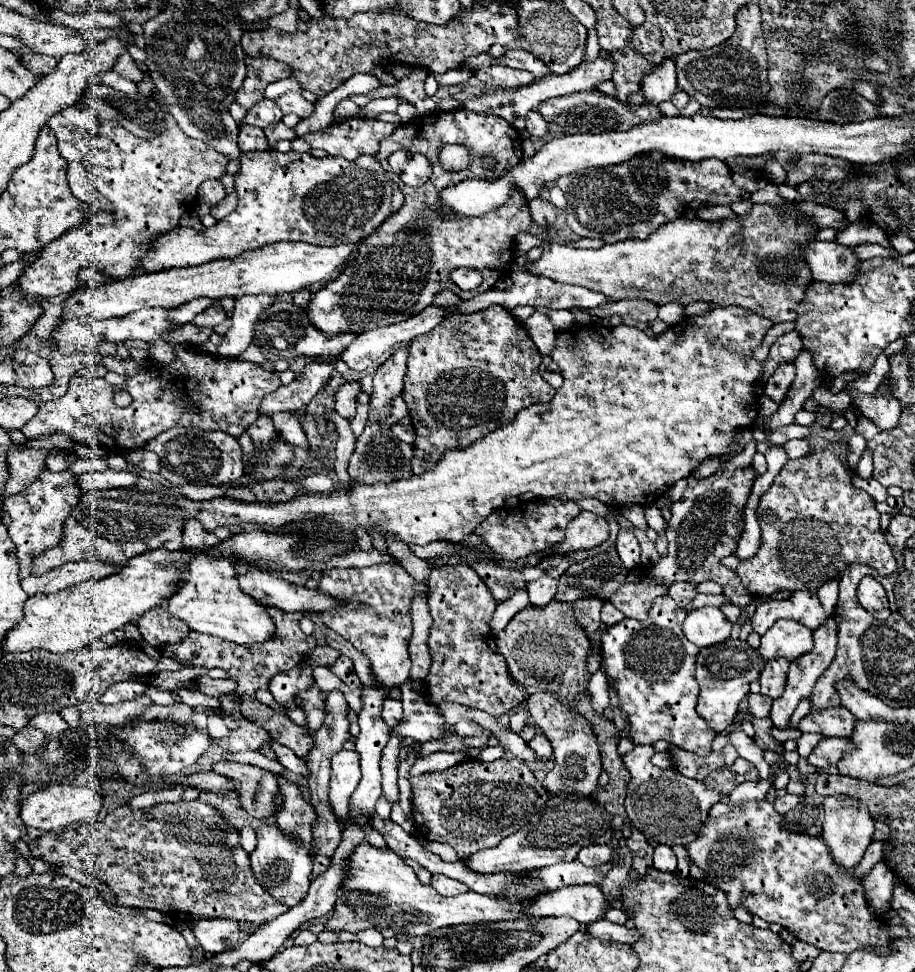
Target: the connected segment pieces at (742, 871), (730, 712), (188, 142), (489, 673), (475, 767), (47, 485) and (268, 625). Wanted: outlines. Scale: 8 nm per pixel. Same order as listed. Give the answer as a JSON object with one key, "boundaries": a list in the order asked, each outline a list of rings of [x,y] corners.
{"boundaries":[[[[766,800],[754,804],[716,802],[698,838],[688,844],[690,858],[702,868],[704,880],[712,880],[712,884],[728,892],[732,908],[744,904],[748,912],[788,928],[820,950],[850,954],[856,948],[864,948],[864,944],[884,948],[892,936],[870,914],[860,884],[862,876],[884,858],[884,842],[874,840],[870,844],[860,868],[856,868],[856,876],[840,876],[824,840],[790,834],[780,824],[782,816]]],[[[728,638],[722,644],[714,644],[710,648],[702,648],[698,652],[696,660],[696,682],[700,684],[700,696],[698,696],[698,714],[704,716],[708,726],[716,732],[726,730],[734,716],[738,714],[738,704],[740,700],[748,694],[750,682],[758,680],[760,676],[760,666],[764,664],[762,656],[758,650],[750,648],[742,640]]],[[[164,114],[164,122],[166,130],[152,140],[134,136],[114,120],[100,122],[100,134],[90,140],[82,164],[88,172],[88,182],[112,202],[114,224],[80,224],[44,246],[40,256],[18,278],[24,294],[56,298],[76,292],[80,288],[78,270],[86,266],[86,262],[112,280],[128,278],[136,272],[140,260],[154,244],[152,240],[172,228],[180,228],[182,214],[196,205],[200,184],[208,178],[218,180],[226,174],[228,156],[216,152],[202,140],[184,136],[172,114]]],[[[466,564],[436,566],[428,580],[428,606],[434,618],[428,648],[432,654],[432,668],[426,682],[430,702],[448,700],[484,710],[500,716],[526,700],[526,692],[510,682],[504,656],[498,654],[488,622],[494,614],[496,600],[484,586],[484,580]]],[[[516,758],[494,762],[466,760],[444,772],[410,778],[410,786],[416,836],[450,844],[462,860],[478,850],[494,848],[502,838],[518,832],[548,800],[548,792],[544,792],[530,768]]],[[[44,470],[40,474],[40,480],[32,482],[24,492],[16,496],[8,496],[4,500],[4,510],[10,514],[10,526],[8,534],[12,542],[16,544],[16,560],[20,566],[18,576],[26,578],[32,574],[34,560],[44,554],[50,548],[56,548],[64,540],[64,522],[70,516],[72,508],[84,496],[86,490],[80,488],[76,476],[70,470],[64,472],[50,472]]],[[[196,554],[188,566],[188,582],[168,600],[168,612],[194,632],[206,632],[236,644],[262,642],[272,638],[274,632],[272,618],[264,612],[264,606],[254,602],[238,586],[234,566],[224,558],[208,558],[204,554]]]]}

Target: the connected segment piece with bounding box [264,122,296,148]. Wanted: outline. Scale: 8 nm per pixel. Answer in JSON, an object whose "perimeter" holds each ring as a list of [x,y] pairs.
{"perimeter":[[[284,122],[270,124],[264,132],[266,132],[266,138],[268,138],[270,148],[272,148],[272,144],[274,144],[274,142],[278,142],[278,140],[282,140],[282,138],[288,138],[288,140],[294,140],[294,138],[296,138],[294,128],[288,128]]]}

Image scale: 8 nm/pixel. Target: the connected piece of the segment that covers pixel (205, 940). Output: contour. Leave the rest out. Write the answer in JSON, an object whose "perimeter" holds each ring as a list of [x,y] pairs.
{"perimeter":[[[196,920],[192,924],[192,932],[206,954],[226,952],[228,948],[234,948],[242,938],[240,926],[234,920]]]}

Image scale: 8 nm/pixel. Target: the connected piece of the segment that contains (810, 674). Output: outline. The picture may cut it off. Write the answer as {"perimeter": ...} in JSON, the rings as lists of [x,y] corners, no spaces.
{"perimeter":[[[830,616],[820,628],[814,630],[814,648],[806,654],[802,654],[800,658],[796,658],[796,662],[790,664],[790,672],[788,672],[788,682],[786,682],[786,690],[780,698],[774,700],[772,704],[772,712],[770,712],[770,718],[774,722],[776,728],[784,728],[788,724],[788,718],[792,716],[794,708],[798,706],[798,702],[806,696],[806,694],[812,694],[812,688],[816,684],[816,680],[822,676],[822,672],[830,666],[830,662],[834,660],[834,654],[836,654],[836,622],[834,618]]]}

